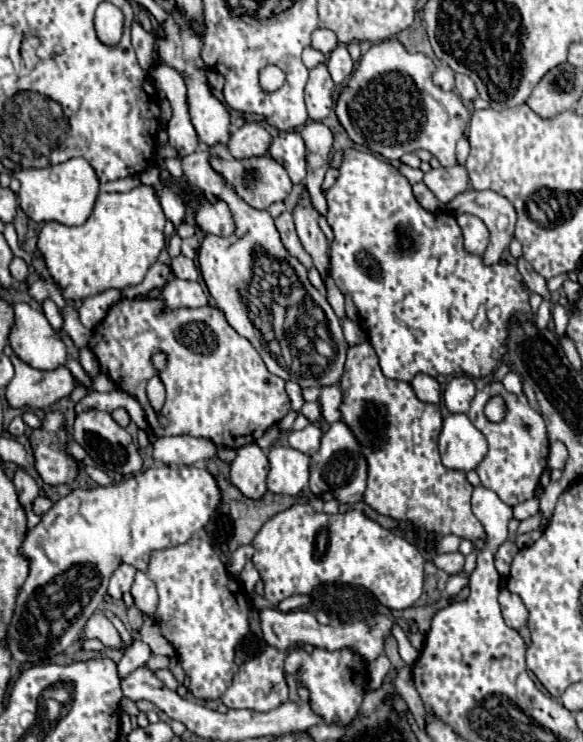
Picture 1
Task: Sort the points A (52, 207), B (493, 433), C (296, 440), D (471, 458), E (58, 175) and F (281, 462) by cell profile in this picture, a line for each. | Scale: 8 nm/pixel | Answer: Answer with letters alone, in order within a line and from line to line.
A E
B
C
D
F

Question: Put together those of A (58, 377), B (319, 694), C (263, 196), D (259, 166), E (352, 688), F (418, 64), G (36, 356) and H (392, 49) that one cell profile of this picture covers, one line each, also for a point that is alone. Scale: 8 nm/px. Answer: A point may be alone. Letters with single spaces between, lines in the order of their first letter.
A
B E
C D
F H
G

